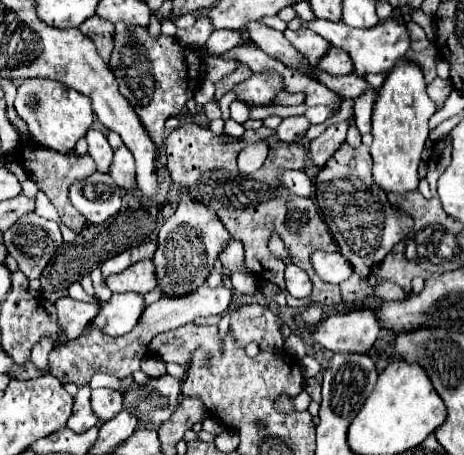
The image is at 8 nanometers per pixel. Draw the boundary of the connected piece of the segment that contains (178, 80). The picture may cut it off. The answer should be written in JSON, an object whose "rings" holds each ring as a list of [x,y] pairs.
{"rings":[[[115,26],[115,48],[109,68],[119,82],[119,92],[129,100],[143,128],[157,146],[157,156],[163,148],[165,120],[179,116],[185,102],[193,98],[195,88],[201,84],[201,66],[203,60],[199,52],[195,48],[181,48],[175,38],[167,38],[163,34],[159,38],[151,38],[147,30],[141,30],[141,26],[135,26],[133,30]]]}

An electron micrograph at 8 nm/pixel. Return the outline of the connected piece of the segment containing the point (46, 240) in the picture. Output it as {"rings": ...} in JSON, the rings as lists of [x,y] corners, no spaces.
{"rings":[[[37,214],[21,216],[7,232],[5,244],[27,278],[39,278],[43,268],[63,244],[59,224]]]}

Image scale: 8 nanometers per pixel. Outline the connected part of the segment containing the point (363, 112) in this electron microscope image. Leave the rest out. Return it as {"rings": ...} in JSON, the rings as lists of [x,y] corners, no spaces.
{"rings":[[[365,90],[359,98],[355,98],[353,114],[355,114],[355,122],[357,122],[357,128],[359,128],[361,134],[371,132],[373,102],[375,102],[375,92],[373,92],[373,90]]]}

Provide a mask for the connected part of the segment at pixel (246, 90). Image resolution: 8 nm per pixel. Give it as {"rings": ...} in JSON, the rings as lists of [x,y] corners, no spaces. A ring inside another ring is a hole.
{"rings":[[[263,72],[263,74],[253,74],[249,80],[237,84],[233,88],[237,92],[237,98],[247,102],[249,106],[263,106],[269,104],[275,94],[281,88],[281,78],[273,72]]]}

